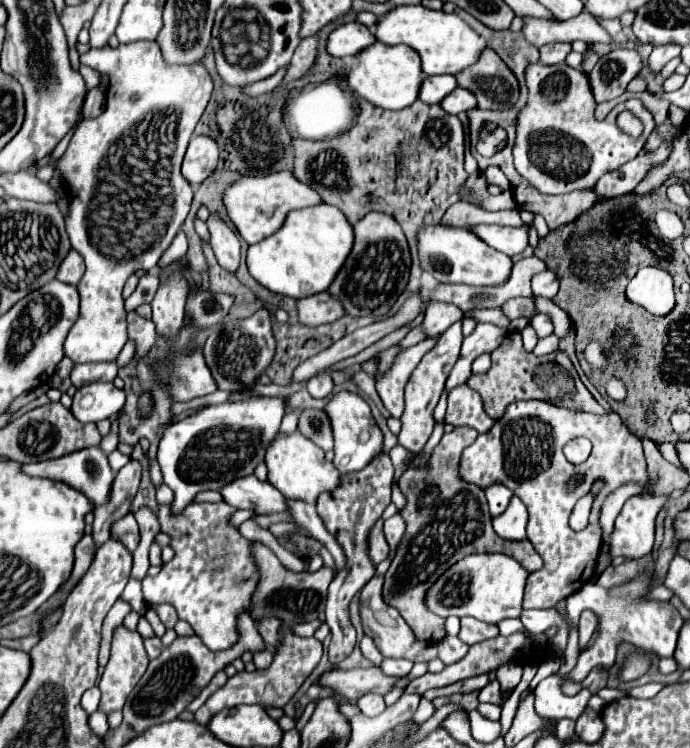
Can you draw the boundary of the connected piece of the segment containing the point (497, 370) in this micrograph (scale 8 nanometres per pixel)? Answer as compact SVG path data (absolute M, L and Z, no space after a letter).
M510 331L502 345L492 351L492 367L486 375L472 375L468 379L468 385L480 393L484 401L484 409L492 419L500 419L506 405L514 401L528 401L528 399L540 399L554 403L558 407L566 407L570 411L588 411L588 413L600 413L606 415L606 409L598 405L598 401L590 395L590 391L582 385L578 377L572 377L570 373L576 373L570 357L564 351L554 351L544 357L536 357L534 353L528 353L522 345L520 333Z

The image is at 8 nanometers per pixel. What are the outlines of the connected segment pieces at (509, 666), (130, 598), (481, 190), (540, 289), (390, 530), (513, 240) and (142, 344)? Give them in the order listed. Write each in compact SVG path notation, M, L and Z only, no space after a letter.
M502 663L496 671L496 679L500 681L502 691L512 691L522 677L522 665L520 663Z
M130 579L126 589L122 591L120 599L126 599L126 603L130 603L130 607L134 611L138 611L138 615L144 615L148 609L146 601L142 599L142 581L140 579Z
M474 171L472 175L468 175L466 183L462 183L462 189L458 191L460 201L472 203L484 211L500 211L500 209L514 209L516 207L516 199L510 191L504 191L500 195L492 195L488 191L488 183L486 183L486 175L484 171Z
M544 271L544 273L538 273L532 277L532 291L536 297L546 297L546 299L552 299L556 293L558 293L558 281L556 281L556 275L550 273L550 271Z
M396 513L394 517L390 517L390 519L384 521L384 537L386 537L388 545L390 545L390 553L388 553L390 561L394 559L394 551L396 551L396 547L400 544L405 530L406 524L404 519L400 517L400 513Z
M524 223L522 227L504 227L504 225L478 225L472 229L482 241L490 243L496 251L502 251L510 257L520 255L528 247L528 233L530 225Z
M132 311L132 313L127 314L127 324L130 339L136 341L136 355L142 357L142 353L148 351L158 337L154 323L148 319L142 319L136 311Z

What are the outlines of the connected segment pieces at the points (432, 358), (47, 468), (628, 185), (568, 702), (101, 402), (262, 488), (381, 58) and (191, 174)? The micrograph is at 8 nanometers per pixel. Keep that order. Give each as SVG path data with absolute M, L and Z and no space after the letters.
M454 323L450 329L444 331L444 335L440 335L438 343L422 357L422 361L418 363L418 367L412 371L410 381L406 385L406 409L402 415L402 431L398 435L398 443L404 445L408 451L420 453L426 445L426 441L430 439L432 427L434 427L434 417L432 411L444 391L444 383L454 367L454 363L458 361L460 355L460 345L462 345L462 323Z
M88 447L82 451L74 451L70 455L58 457L58 459L48 459L48 461L40 461L40 463L30 463L30 465L22 465L24 473L28 475L38 475L38 477L50 477L56 481L64 481L76 489L80 489L82 493L86 493L94 505L102 505L104 503L104 489L110 489L114 473L108 465L106 455L98 449L98 447Z
M660 147L656 151L656 155L644 155L640 153L636 159L628 161L626 165L622 165L620 169L616 171L610 171L608 175L604 175L602 179L598 179L598 183L594 185L596 187L596 193L610 199L610 197L618 197L618 195L626 195L626 193L632 193L634 187L644 179L644 175L648 173L650 165L662 161L668 157L668 147Z
M548 677L538 683L538 687L534 689L534 697L536 697L536 713L540 717L554 721L560 719L576 721L588 703L588 689L582 689L578 695L568 697L560 689L560 677Z
M90 383L76 391L70 411L82 423L98 423L116 415L124 401L124 391L114 387L114 383Z
M242 477L220 489L224 501L236 509L250 509L256 515L288 513L286 497L268 481L256 477Z
M374 43L358 55L358 61L360 65L350 69L348 73L348 85L358 97L382 109L406 109L410 107L410 103L418 99L424 75L422 75L420 55L412 47Z
M194 135L190 139L188 151L184 155L182 175L186 175L186 179L190 181L192 187L198 187L204 179L208 179L212 175L212 171L216 169L218 157L220 157L218 143L212 137Z

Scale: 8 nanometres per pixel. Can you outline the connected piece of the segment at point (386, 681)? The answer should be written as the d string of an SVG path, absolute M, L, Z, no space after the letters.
M370 667L370 669L350 669L350 671L332 669L322 673L318 683L324 687L336 689L336 693L348 699L358 699L366 693L386 695L396 687L400 679L404 677L390 677L390 675L384 675L378 667Z

